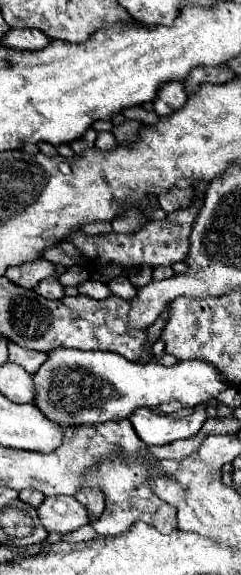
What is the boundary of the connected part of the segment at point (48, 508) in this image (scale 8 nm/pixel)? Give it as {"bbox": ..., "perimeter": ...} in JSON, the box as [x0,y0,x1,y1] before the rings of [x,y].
{"bbox":[38,495,88,535],"perimeter":[[[66,495],[46,497],[44,503],[38,507],[38,517],[48,533],[60,535],[72,533],[88,523],[88,511],[74,497]]]}

